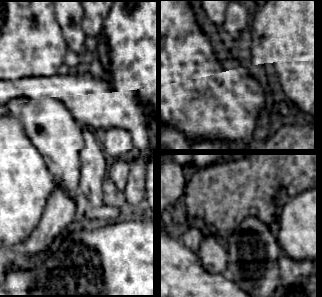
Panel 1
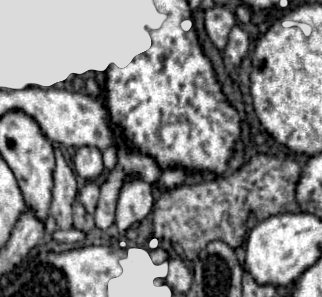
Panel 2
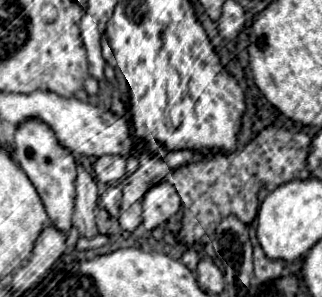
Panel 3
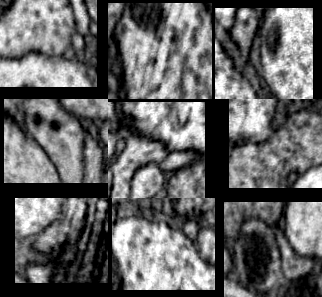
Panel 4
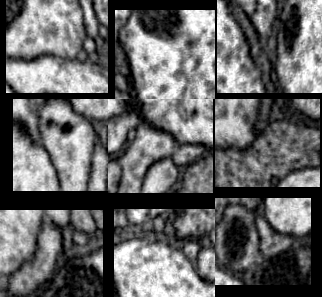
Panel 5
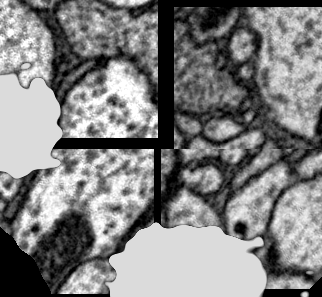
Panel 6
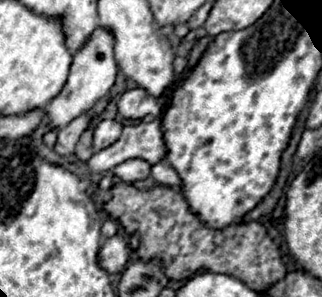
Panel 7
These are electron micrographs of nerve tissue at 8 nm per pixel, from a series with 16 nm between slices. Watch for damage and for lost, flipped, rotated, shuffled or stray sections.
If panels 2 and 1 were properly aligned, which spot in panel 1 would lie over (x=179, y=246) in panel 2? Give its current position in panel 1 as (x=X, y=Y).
(x=213, y=226)

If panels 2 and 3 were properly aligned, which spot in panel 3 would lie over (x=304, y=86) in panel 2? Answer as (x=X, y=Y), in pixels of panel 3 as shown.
(x=307, y=63)

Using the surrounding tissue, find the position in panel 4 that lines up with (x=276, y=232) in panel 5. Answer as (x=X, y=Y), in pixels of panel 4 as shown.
(x=297, y=252)

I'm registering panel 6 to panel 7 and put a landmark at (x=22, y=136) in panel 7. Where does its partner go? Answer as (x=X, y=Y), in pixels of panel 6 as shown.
(x=319, y=149)

